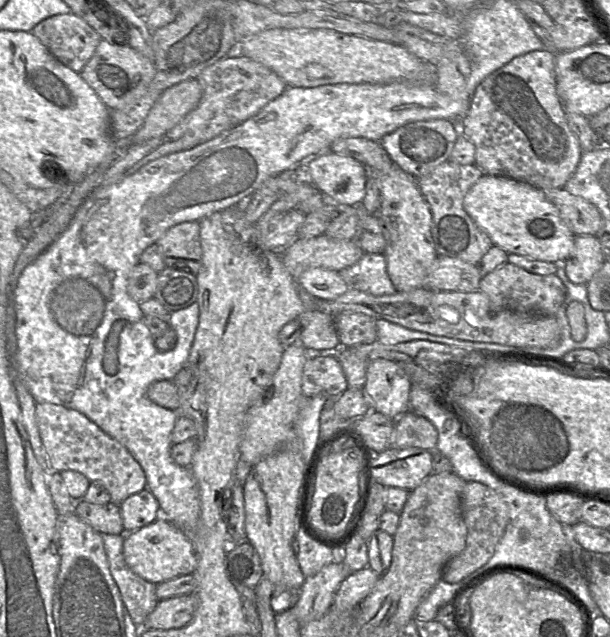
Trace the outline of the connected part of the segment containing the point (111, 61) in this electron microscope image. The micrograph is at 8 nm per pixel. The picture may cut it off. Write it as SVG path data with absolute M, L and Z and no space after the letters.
M101 39L93 56L79 74L109 110L119 110L135 103L144 95L154 78L155 67L151 59L127 44L115 44Z

